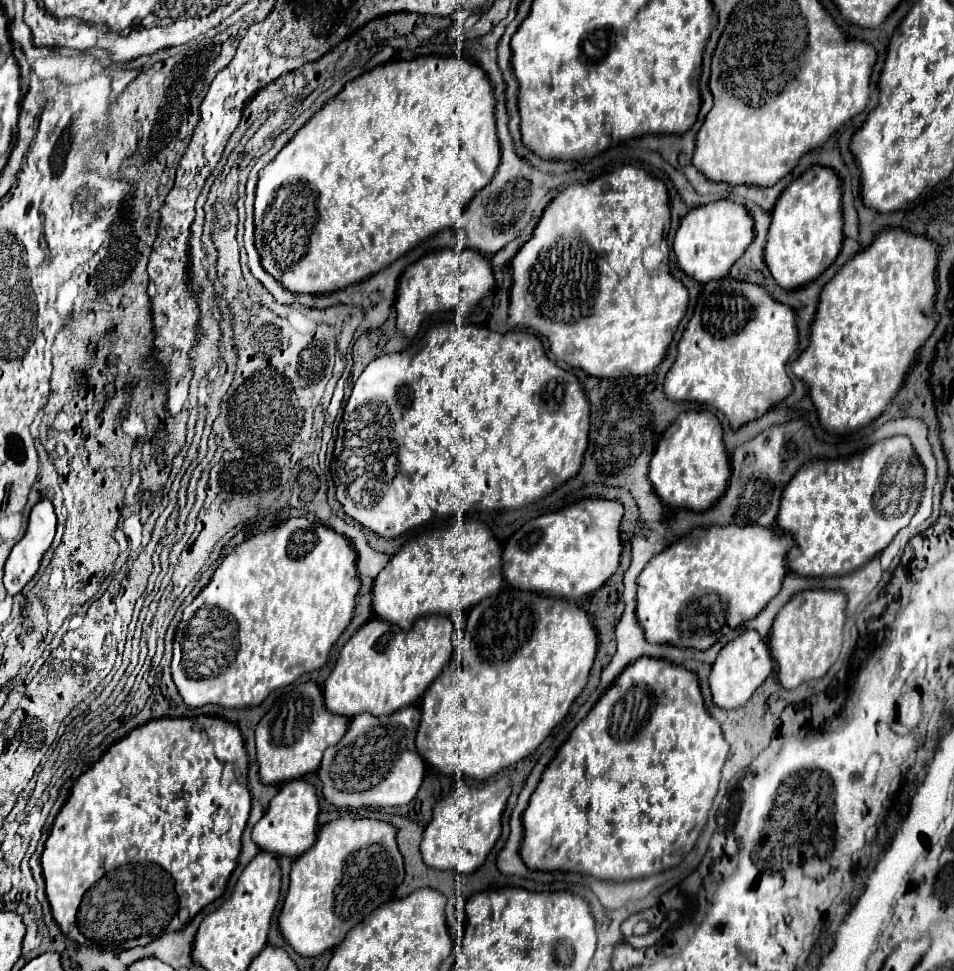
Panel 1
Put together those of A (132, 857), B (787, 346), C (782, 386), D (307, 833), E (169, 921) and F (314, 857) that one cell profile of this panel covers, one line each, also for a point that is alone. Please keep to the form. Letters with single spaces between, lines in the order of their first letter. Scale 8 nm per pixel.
A E
B C
D
F

